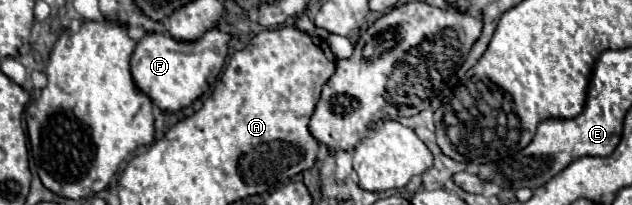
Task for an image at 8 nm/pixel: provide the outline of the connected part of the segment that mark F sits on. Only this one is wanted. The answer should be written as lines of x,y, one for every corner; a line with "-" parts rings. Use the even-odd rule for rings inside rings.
220,26
206,30
202,38
192,42
182,42
160,32
148,32
136,44
132,54
132,76
138,88
148,94
160,110
174,112
186,108
216,82
228,56
230,38
232,36

